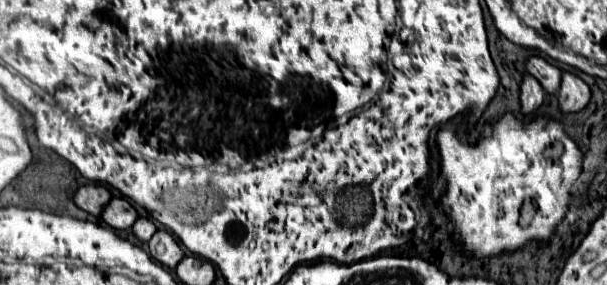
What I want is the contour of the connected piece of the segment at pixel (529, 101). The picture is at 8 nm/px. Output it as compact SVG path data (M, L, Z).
M525 75L521 83L521 113L529 115L543 103L545 93L541 91L541 85L537 85L537 79L531 75Z

